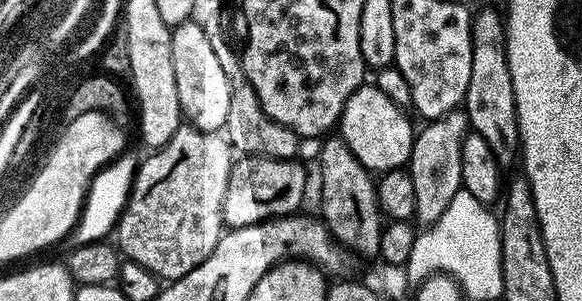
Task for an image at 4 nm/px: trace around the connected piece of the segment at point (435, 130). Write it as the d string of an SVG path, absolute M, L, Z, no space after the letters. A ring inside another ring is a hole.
M464 110L449 111L437 119L428 120L425 128L418 130L413 136L413 148L407 164L407 172L414 186L414 211L416 222L421 225L432 225L439 221L446 212L455 193L462 188L463 173L463 141L470 134L469 118Z

